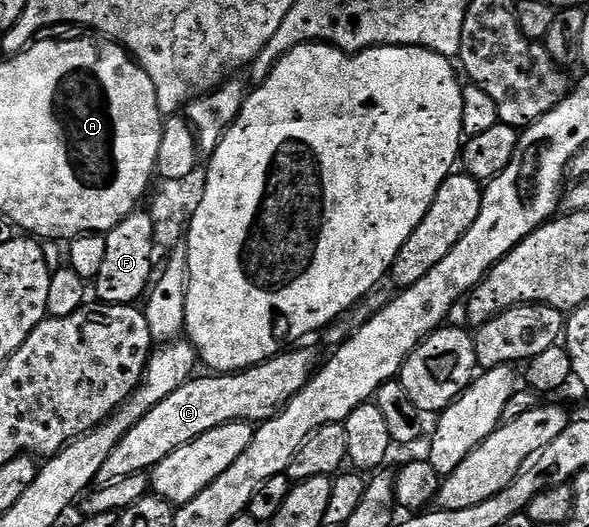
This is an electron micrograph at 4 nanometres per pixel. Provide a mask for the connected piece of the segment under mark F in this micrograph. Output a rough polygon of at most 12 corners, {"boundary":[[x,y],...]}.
{"boundary":[[156,218],[106,231],[99,303],[129,306],[150,286]]}

